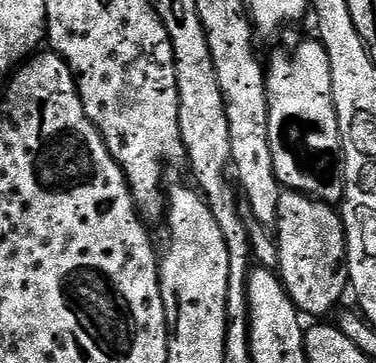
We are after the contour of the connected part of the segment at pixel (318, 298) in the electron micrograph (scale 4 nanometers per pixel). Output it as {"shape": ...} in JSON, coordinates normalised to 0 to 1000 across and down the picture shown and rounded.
{"shape":[[[750,526],[731,631],[747,733],[742,758],[793,851],[886,848],[931,791],[918,678],[918,620],[888,565],[862,562],[801,529]]]}

